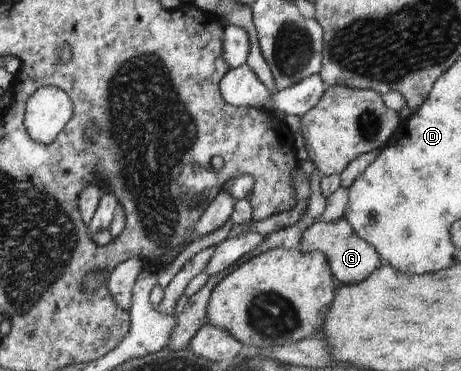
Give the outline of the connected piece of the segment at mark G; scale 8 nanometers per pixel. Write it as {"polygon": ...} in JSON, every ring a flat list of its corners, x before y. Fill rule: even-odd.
{"polygon":[[341,218,335,223,316,222,303,233,297,248,305,254,315,251,322,252,328,260,334,278,343,284,357,284,357,282,365,280,367,276,371,276,371,272,381,266,381,262,379,262,381,258,375,248,359,238,345,218]]}

